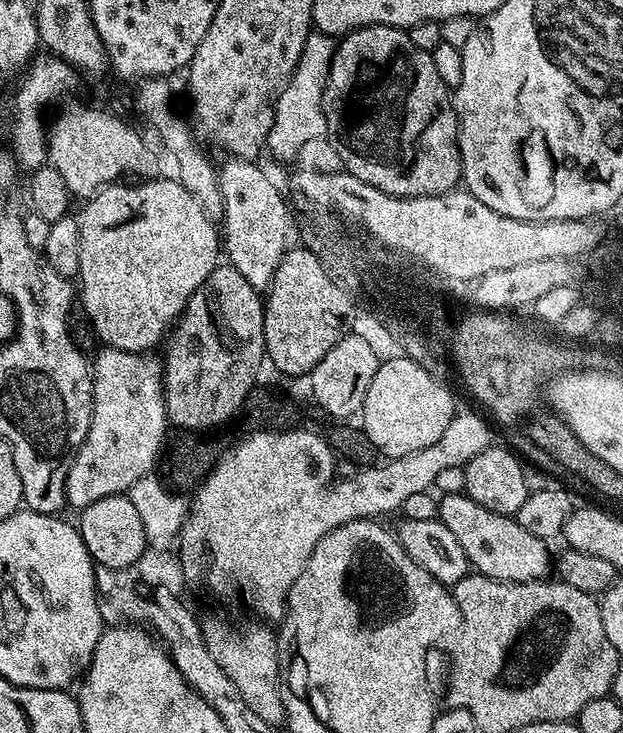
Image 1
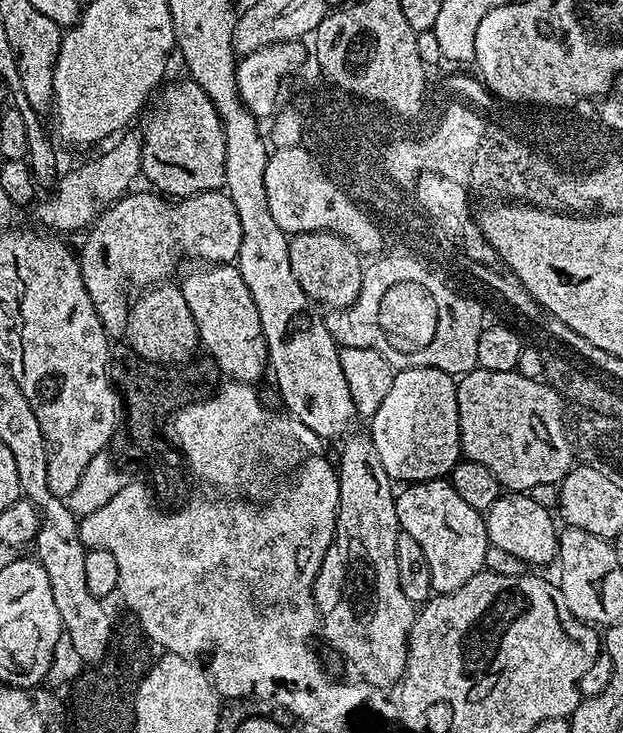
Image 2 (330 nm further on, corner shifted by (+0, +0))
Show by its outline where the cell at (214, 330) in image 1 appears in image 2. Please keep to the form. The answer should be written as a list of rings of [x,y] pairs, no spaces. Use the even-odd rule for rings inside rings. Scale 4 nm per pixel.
[[[160,282],[149,287],[145,296],[131,301],[128,318],[126,341],[137,352],[140,360],[148,360],[151,364],[167,364],[179,366],[189,363],[198,352],[196,323],[186,306],[186,298],[182,294],[179,283]]]

